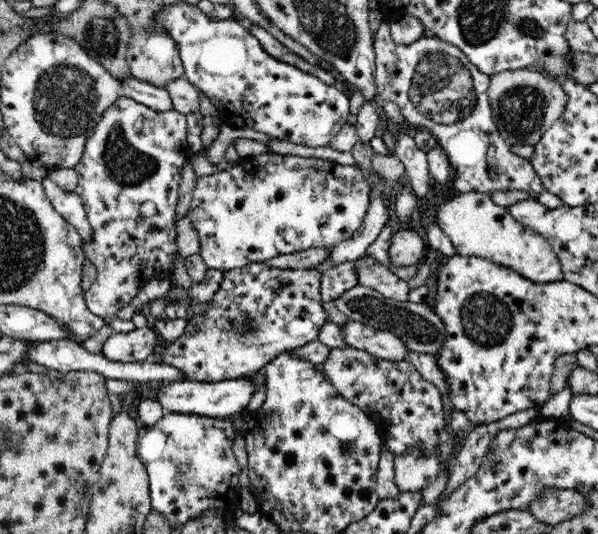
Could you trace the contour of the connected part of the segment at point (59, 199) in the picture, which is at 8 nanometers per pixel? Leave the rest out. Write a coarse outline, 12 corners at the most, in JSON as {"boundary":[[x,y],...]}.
{"boundary":[[51,177],[43,181],[51,205],[82,240],[92,228],[80,197]]}

